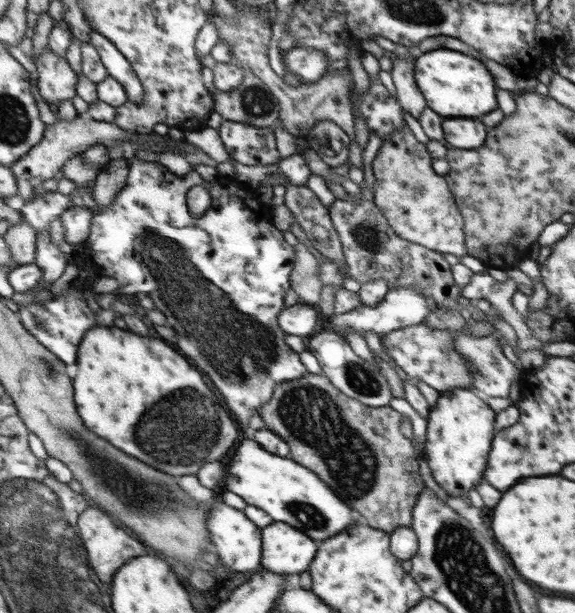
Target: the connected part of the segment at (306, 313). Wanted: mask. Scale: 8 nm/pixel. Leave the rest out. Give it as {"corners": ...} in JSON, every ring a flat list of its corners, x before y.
{"corners":[[298,303,292,307,285,307,278,320,286,334,299,335,307,339,319,330,318,316,320,315,317,306]]}

